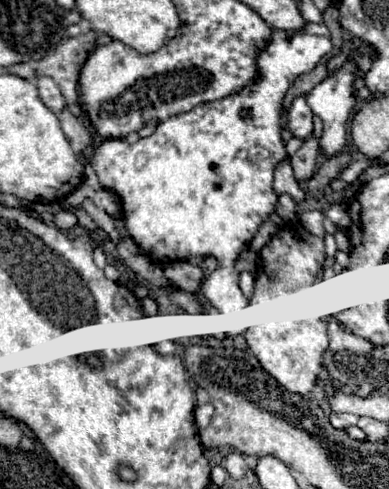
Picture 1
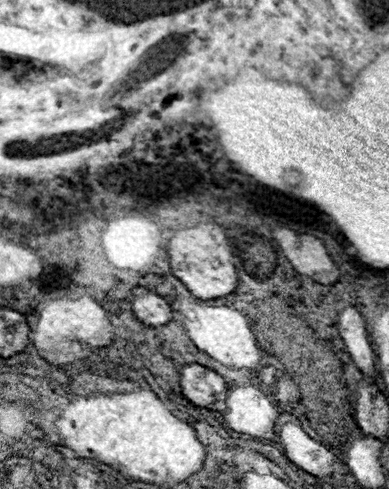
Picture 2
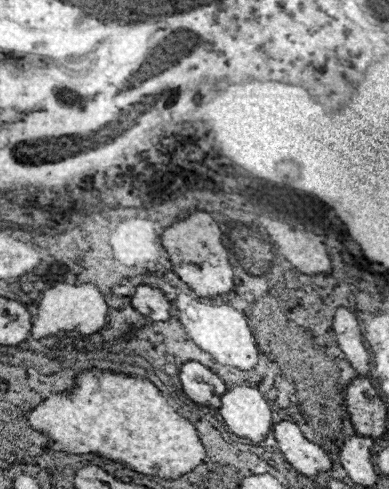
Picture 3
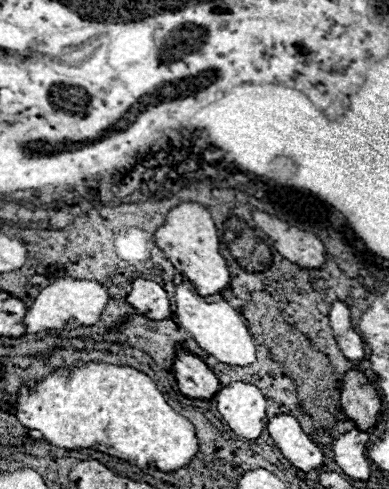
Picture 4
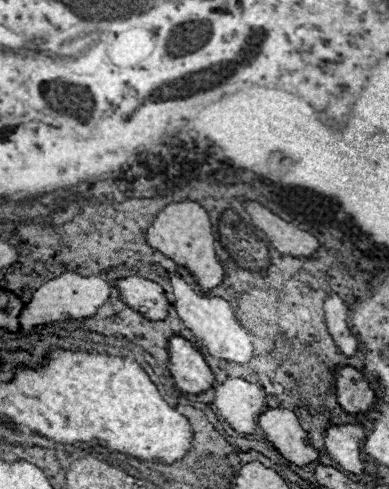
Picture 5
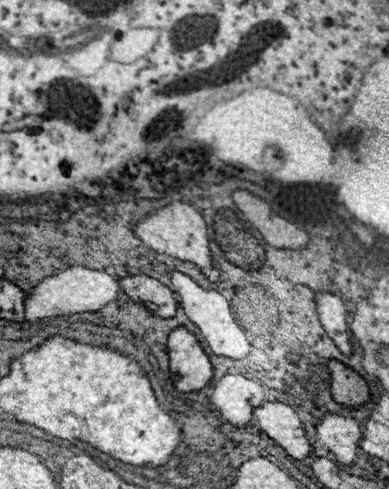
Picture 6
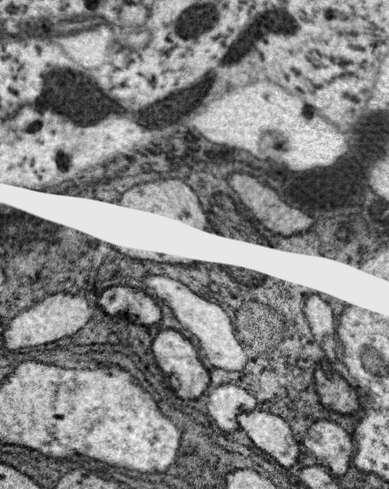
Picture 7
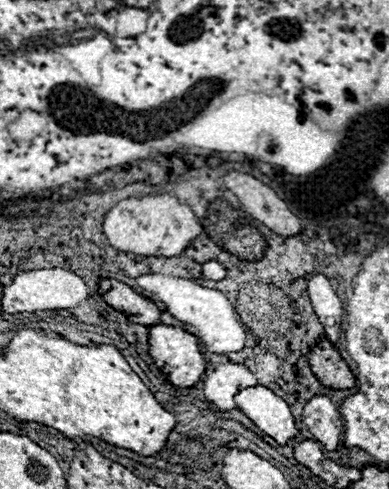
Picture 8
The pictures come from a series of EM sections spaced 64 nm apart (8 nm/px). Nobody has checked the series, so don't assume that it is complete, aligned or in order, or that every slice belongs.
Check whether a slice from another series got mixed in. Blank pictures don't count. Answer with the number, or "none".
1

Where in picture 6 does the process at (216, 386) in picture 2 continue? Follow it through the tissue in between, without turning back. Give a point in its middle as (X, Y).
(190, 367)

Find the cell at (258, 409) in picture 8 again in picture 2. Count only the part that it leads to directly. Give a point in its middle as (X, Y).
(315, 460)

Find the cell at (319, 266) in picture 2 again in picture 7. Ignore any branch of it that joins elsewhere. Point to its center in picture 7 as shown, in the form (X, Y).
(280, 217)

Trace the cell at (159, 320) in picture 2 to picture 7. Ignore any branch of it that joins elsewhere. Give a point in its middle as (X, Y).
(127, 302)

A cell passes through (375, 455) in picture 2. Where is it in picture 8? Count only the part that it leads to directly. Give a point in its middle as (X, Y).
(320, 415)

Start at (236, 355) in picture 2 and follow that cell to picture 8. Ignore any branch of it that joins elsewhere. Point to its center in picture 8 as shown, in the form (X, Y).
(215, 315)

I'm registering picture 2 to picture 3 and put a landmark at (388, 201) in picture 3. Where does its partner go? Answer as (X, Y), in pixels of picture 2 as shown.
(384, 207)

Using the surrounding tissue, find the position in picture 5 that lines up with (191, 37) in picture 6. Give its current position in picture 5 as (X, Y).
(187, 40)

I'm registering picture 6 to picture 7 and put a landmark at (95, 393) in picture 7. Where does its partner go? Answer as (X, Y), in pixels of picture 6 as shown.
(104, 375)

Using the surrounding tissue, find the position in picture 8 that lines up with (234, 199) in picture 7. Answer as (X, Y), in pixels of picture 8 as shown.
(236, 202)

